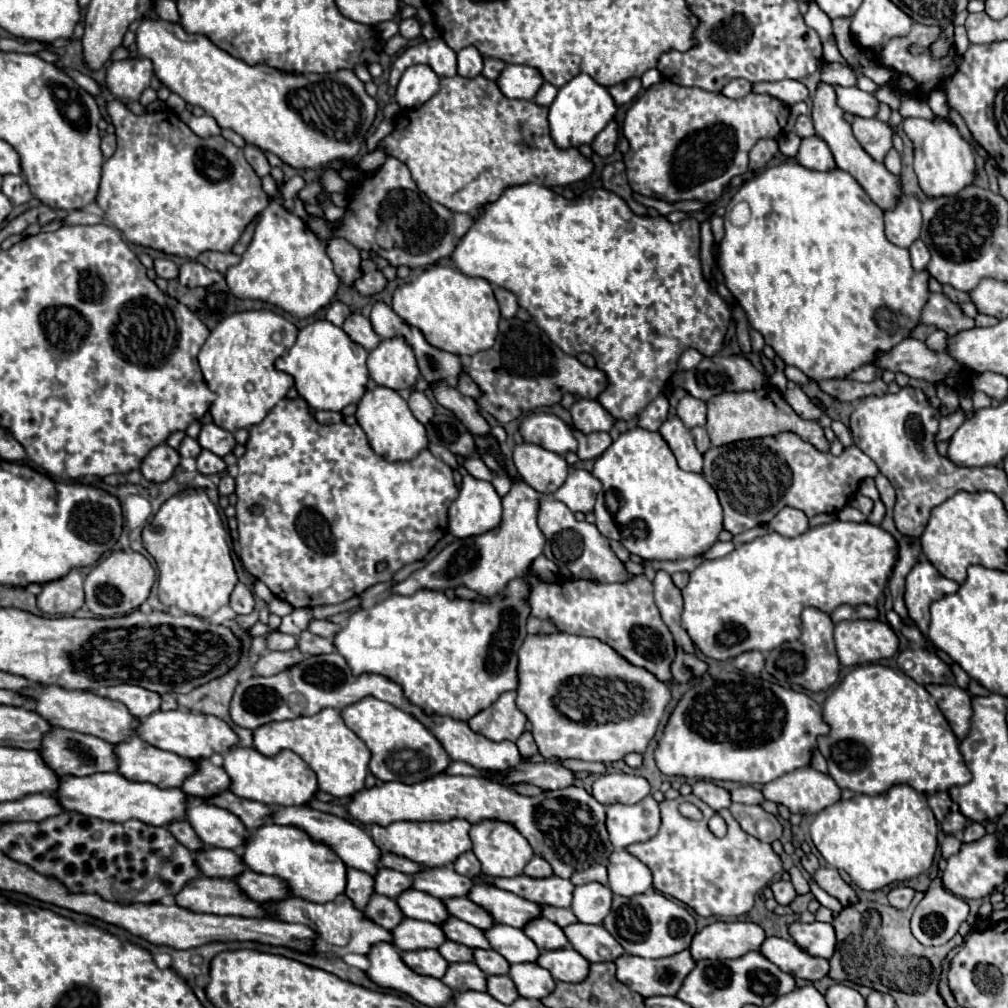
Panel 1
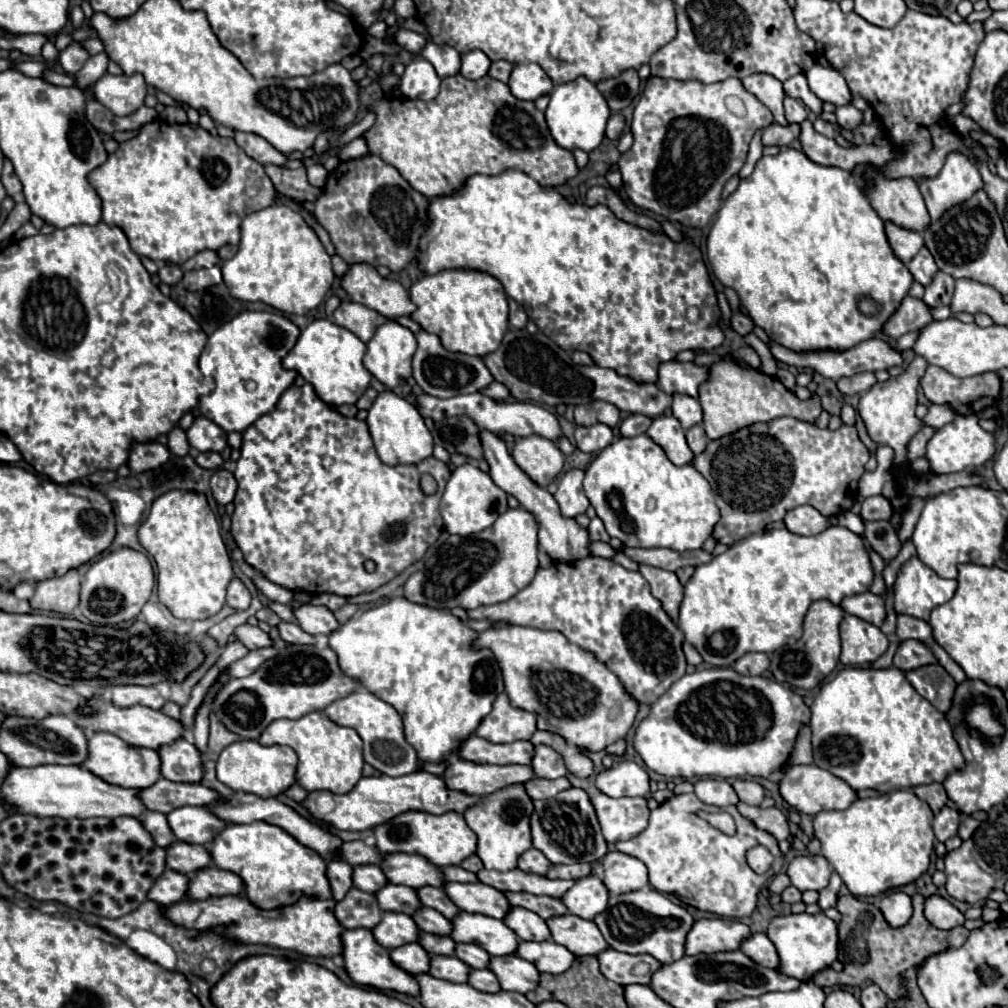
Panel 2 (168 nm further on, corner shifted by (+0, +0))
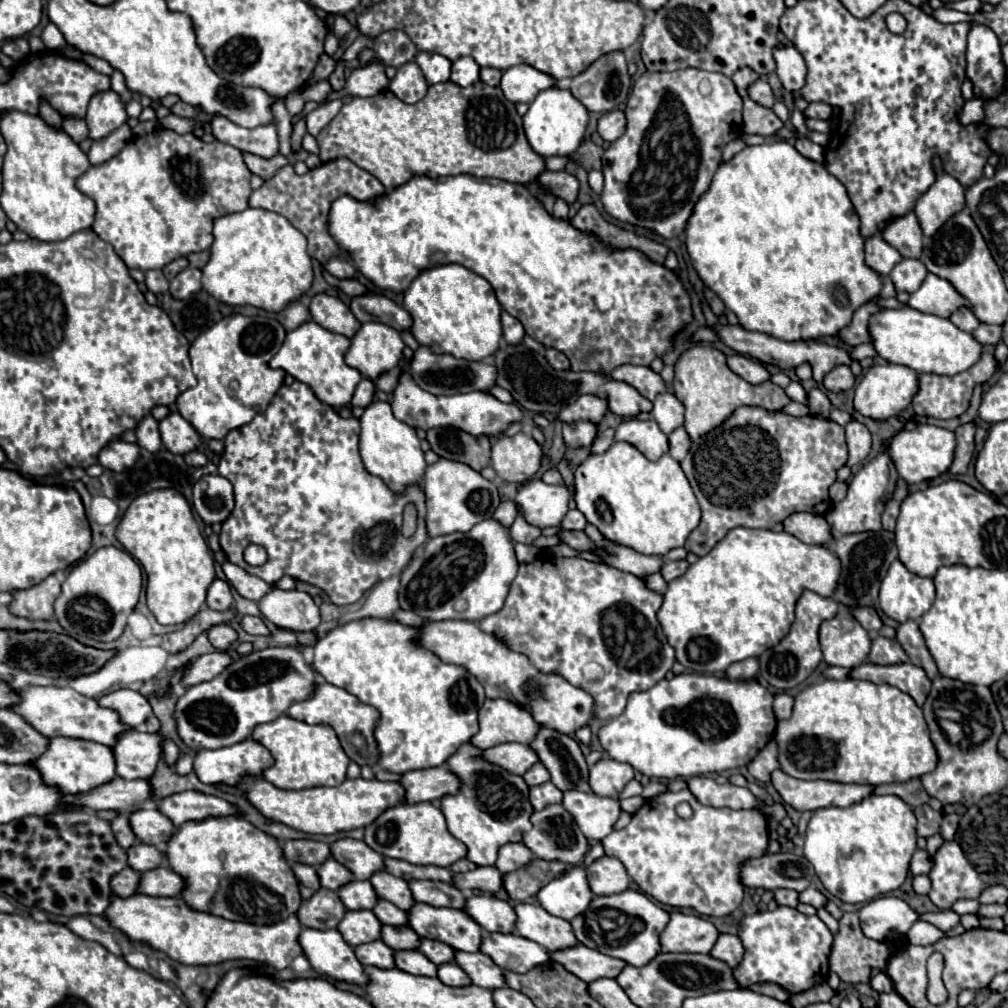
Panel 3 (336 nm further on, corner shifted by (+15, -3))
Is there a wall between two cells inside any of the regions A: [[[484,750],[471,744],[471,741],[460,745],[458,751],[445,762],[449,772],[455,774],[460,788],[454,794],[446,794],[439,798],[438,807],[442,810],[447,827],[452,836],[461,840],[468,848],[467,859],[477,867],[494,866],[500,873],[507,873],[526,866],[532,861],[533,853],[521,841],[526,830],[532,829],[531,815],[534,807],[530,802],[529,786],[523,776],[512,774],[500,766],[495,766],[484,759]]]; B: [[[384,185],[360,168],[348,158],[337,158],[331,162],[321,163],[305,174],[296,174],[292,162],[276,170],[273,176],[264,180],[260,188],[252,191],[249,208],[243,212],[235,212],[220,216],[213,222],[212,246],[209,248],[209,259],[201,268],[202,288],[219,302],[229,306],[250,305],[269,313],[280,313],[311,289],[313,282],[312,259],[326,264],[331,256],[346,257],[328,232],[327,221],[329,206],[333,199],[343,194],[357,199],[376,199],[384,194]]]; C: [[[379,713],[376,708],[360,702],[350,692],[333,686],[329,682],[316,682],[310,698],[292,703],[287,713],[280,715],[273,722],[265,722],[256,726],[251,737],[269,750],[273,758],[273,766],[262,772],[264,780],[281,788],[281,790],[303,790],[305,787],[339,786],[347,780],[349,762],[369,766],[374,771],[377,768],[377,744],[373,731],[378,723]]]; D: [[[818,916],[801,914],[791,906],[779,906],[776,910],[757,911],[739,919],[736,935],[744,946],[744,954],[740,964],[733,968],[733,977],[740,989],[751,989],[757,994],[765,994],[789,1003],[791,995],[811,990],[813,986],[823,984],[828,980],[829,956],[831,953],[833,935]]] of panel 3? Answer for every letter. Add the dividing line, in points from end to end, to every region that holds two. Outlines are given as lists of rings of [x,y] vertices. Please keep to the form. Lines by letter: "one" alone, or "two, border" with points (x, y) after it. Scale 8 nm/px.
A: two, border (520, 841), (507, 841), (504, 843), (497, 850), (494, 865)
B: two, border (249, 207), (263, 207), (283, 215), (303, 235), (306, 241), (306, 251), (312, 258)
C: two, border (287, 712), (289, 717), (310, 724), (327, 724), (335, 733), (350, 761)
D: two, border (747, 987), (760, 982), (770, 982), (780, 985), (791, 994)

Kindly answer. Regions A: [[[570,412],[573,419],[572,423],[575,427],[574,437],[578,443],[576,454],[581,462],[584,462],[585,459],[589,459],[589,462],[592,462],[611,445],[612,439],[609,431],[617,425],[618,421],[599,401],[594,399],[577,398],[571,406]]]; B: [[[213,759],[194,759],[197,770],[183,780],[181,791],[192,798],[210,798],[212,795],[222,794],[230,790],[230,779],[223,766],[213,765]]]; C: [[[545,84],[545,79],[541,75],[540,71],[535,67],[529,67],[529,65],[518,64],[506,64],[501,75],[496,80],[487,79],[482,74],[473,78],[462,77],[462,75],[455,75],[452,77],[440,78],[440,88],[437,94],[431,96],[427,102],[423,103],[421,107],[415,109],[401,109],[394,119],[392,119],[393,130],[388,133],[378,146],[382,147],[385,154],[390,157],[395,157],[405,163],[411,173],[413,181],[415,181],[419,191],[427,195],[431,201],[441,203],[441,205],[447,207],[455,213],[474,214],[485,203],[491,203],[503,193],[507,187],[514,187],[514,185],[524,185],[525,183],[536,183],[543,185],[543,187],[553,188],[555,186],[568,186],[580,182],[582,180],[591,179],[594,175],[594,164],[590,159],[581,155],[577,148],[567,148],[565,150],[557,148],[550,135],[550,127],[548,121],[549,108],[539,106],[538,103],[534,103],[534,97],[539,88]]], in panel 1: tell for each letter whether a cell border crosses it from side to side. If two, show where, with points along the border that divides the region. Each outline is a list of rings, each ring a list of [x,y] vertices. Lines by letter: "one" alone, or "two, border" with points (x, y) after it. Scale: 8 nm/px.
A: two, border (574, 430), (578, 429), (584, 433), (592, 430), (608, 432)
B: one
C: two, border (496, 80), (496, 85), (507, 97), (533, 100)

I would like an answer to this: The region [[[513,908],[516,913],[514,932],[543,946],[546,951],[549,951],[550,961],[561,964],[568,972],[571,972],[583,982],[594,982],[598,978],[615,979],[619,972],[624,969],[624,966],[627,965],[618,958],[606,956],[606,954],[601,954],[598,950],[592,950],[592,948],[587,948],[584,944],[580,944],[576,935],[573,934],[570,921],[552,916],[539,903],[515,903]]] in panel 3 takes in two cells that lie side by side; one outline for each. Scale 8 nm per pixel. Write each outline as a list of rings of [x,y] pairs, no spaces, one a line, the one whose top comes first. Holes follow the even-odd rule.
[[[515,903],[513,908],[516,913],[514,932],[537,942],[546,951],[562,950],[579,944],[570,921],[552,916],[539,903]]]
[[[580,943],[564,947],[562,950],[553,950],[549,952],[549,958],[550,961],[561,964],[568,972],[587,983],[594,982],[598,978],[615,979],[627,965],[618,958],[606,956]]]

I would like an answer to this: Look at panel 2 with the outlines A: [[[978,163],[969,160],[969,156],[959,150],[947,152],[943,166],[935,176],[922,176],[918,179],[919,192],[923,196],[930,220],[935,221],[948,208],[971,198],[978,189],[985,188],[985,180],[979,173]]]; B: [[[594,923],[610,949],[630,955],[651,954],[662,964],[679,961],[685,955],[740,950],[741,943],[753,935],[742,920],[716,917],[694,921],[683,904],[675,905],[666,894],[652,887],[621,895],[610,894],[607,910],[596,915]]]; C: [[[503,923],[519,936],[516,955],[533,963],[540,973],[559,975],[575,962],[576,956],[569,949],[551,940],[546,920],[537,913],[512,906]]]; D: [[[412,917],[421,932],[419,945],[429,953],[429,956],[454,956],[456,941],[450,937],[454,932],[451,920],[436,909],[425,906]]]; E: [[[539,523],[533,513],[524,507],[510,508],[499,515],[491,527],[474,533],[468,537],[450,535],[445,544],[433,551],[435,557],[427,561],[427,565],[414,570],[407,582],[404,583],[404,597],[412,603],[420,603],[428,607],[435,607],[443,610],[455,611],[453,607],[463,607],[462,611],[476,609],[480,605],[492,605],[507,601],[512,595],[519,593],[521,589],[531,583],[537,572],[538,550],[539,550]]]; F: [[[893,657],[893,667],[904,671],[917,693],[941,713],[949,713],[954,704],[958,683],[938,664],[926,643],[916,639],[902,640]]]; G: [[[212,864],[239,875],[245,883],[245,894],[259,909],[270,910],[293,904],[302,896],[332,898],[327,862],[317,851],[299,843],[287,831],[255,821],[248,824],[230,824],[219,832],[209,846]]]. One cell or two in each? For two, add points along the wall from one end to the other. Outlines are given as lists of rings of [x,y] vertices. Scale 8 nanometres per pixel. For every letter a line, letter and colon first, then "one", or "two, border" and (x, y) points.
A: one
B: two, border (694, 921), (685, 937), (685, 954)
C: two, border (520, 940), (535, 940), (550, 940)
D: two, border (421, 933), (423, 931), (431, 932), (449, 937)
E: one
F: two, border (937, 664), (926, 664), (908, 670), (905, 673)
G: one

